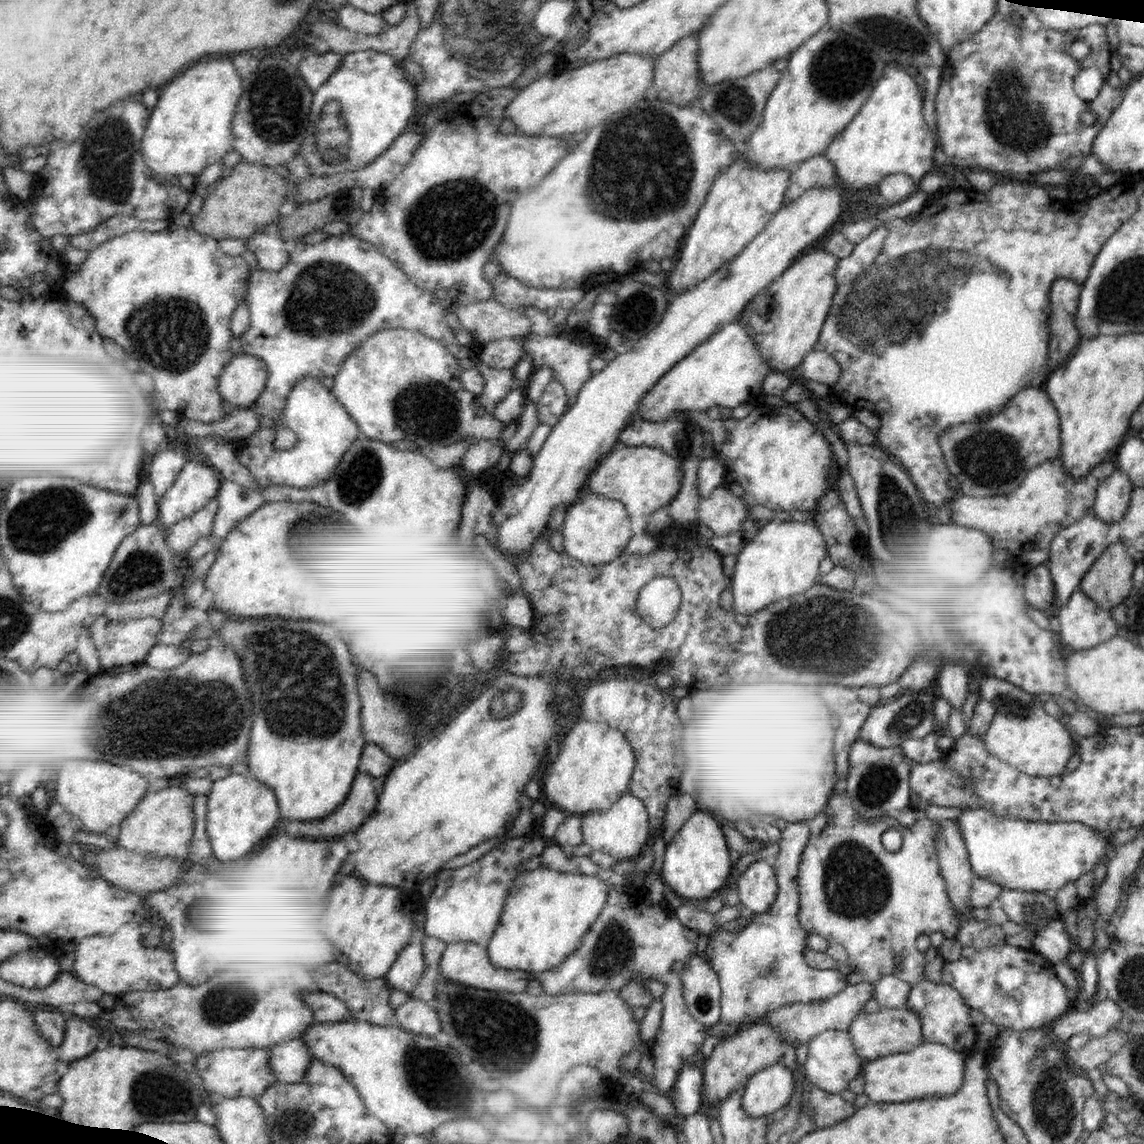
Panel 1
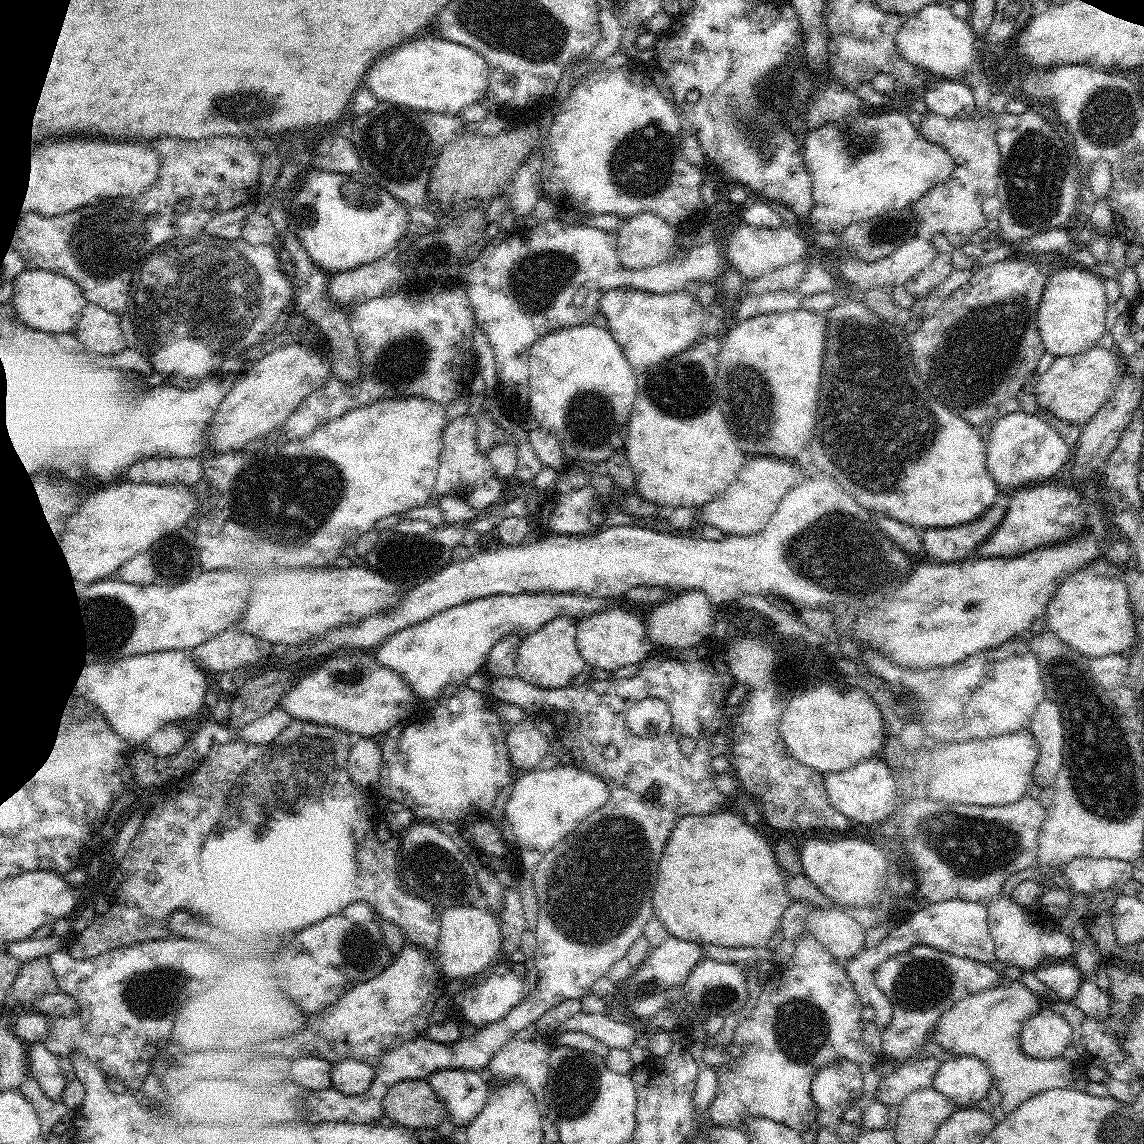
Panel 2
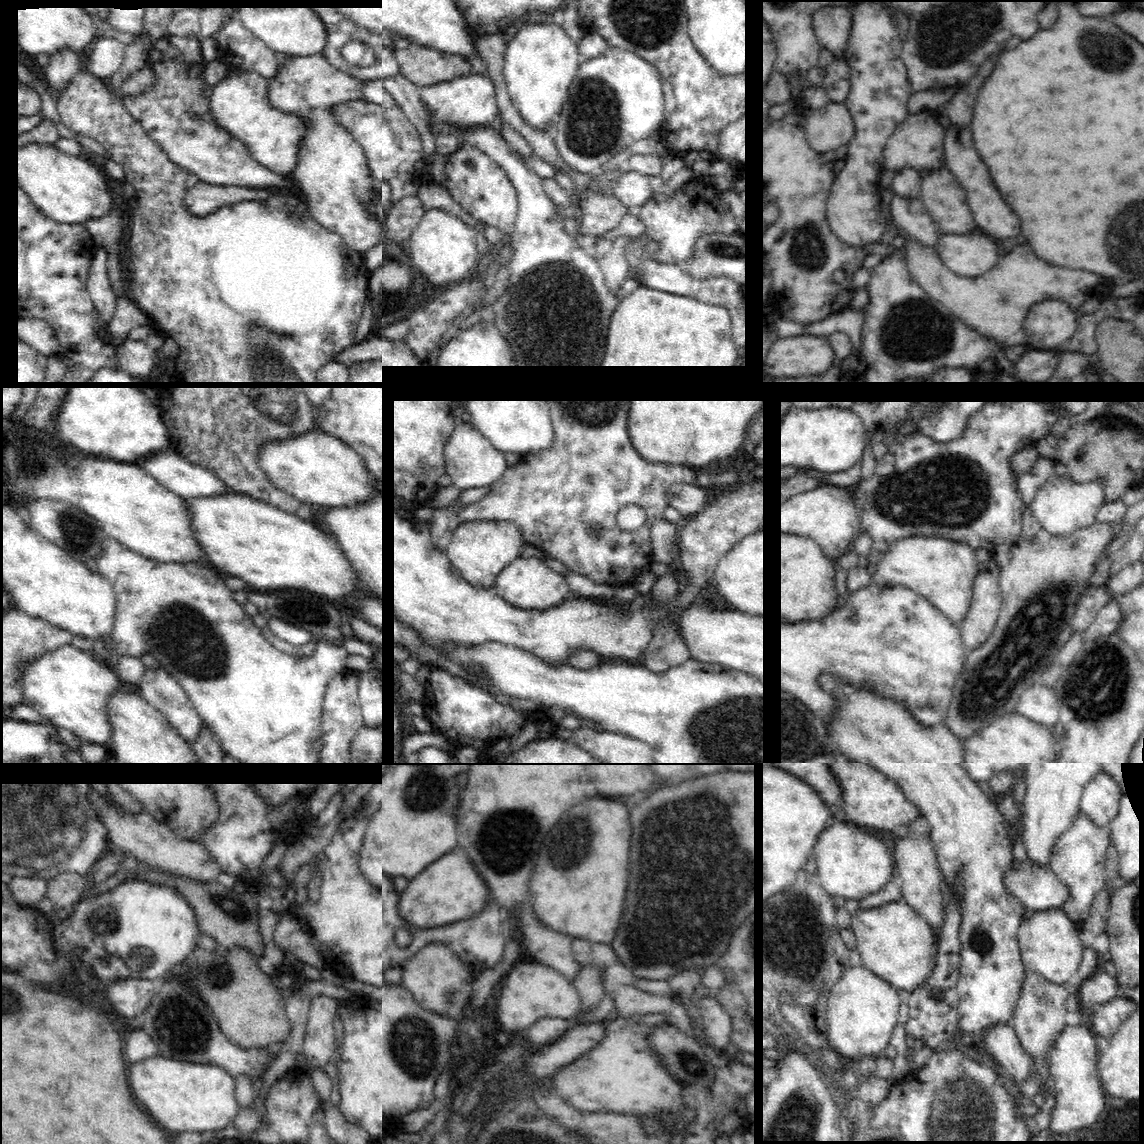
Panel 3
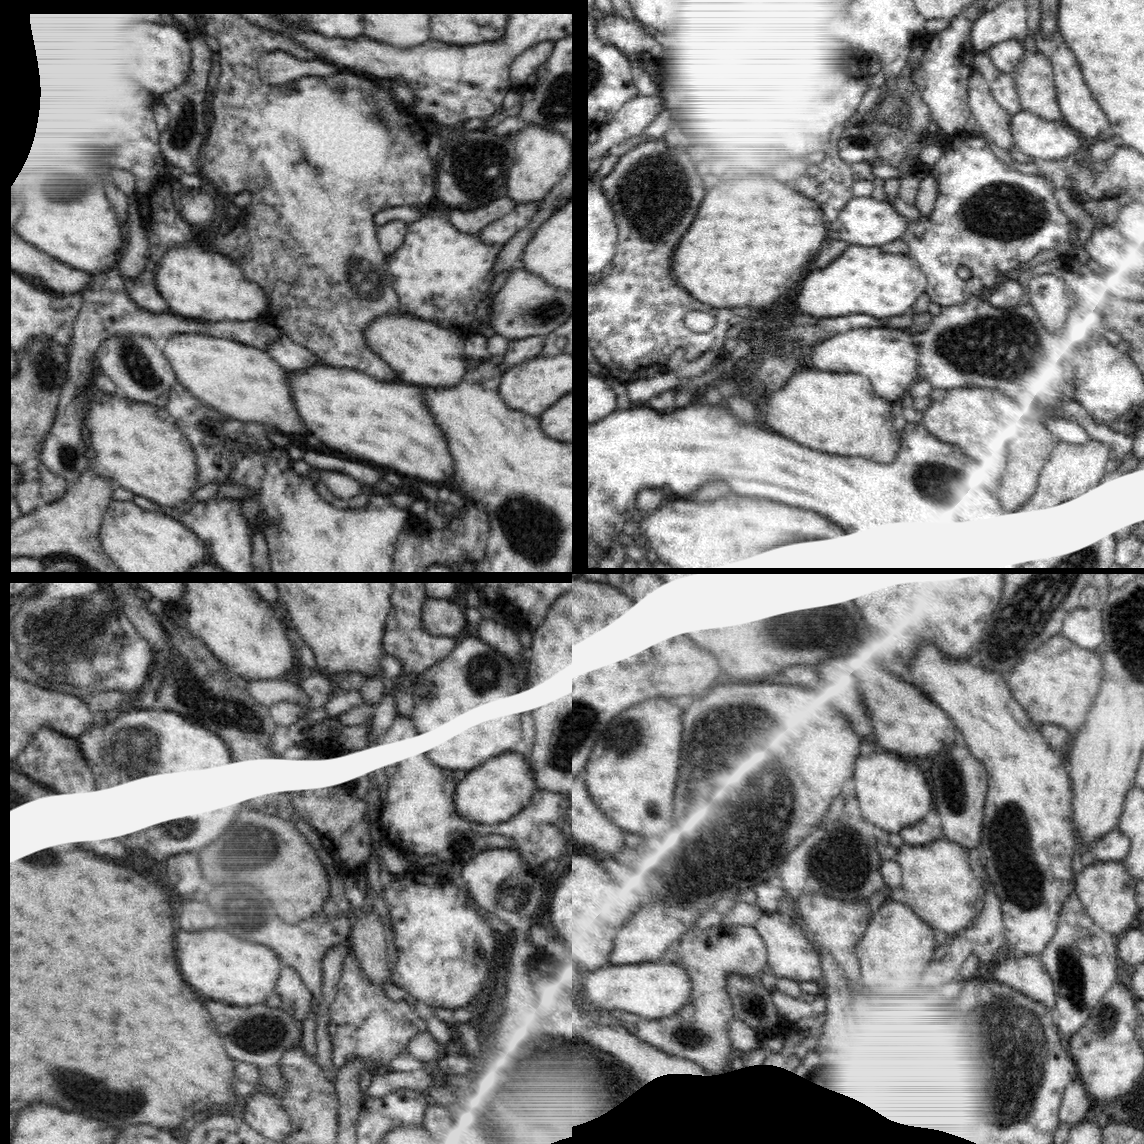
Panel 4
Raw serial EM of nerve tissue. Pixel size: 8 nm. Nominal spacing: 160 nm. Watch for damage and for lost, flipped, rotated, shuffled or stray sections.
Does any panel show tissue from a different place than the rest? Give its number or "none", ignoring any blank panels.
none

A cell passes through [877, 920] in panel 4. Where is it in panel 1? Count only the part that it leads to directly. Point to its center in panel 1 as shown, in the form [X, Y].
[100, 794]

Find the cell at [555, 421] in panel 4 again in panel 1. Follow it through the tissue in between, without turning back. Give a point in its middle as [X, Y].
[596, 530]

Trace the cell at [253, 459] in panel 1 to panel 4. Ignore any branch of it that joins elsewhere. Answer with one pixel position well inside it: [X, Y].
[493, 792]

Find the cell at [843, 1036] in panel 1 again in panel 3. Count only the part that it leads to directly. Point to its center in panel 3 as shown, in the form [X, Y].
[971, 255]

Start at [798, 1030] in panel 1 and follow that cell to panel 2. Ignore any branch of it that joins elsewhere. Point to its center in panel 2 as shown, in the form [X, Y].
[910, 1077]

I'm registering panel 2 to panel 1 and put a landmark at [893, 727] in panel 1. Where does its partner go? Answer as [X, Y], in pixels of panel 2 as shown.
[648, 987]

